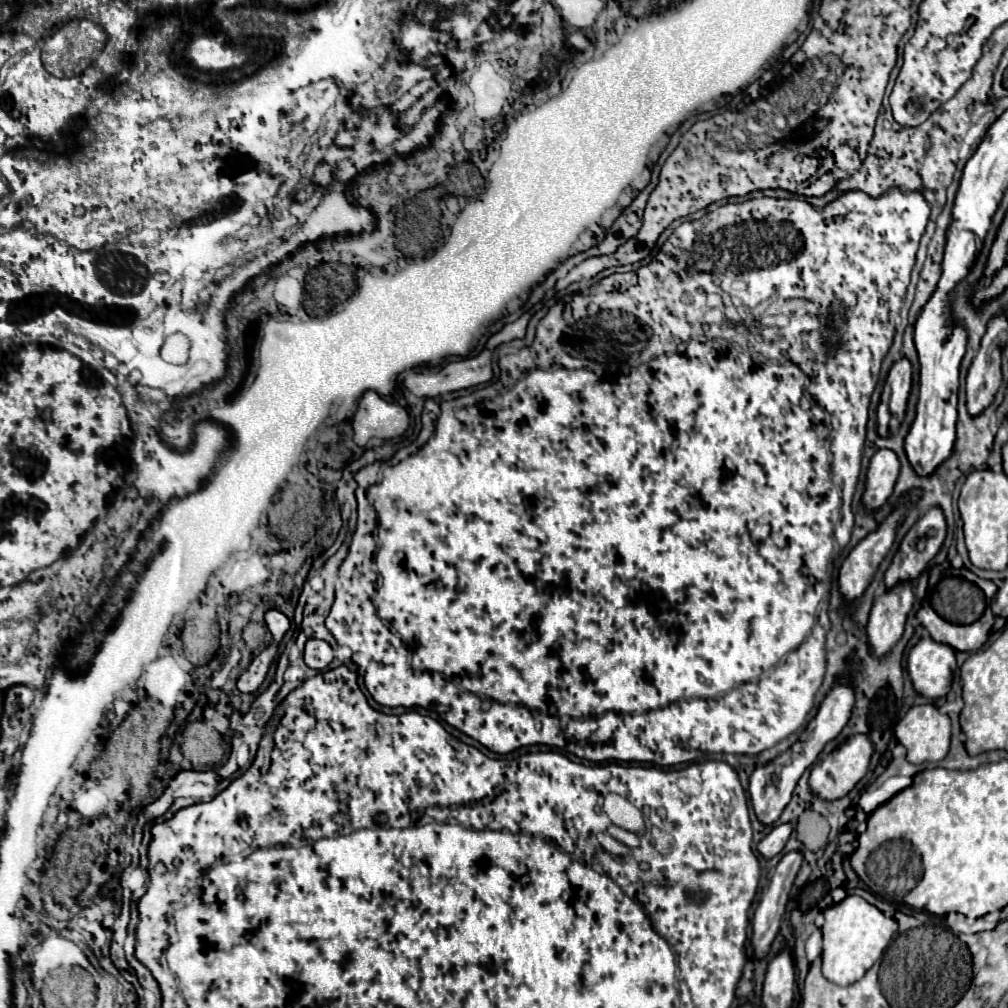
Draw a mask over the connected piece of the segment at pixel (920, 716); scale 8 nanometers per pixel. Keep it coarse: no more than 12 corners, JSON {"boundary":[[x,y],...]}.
{"boundary":[[932,703],[910,707],[896,725],[910,763],[942,761],[950,717]]}

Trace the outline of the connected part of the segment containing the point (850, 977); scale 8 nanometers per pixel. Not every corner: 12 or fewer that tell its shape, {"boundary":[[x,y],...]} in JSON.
{"boundary":[[858,895],[824,911],[821,972],[850,985],[882,957],[896,919]]}

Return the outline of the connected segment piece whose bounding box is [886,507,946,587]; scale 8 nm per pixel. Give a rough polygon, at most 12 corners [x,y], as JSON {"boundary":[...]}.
{"boundary":[[928,509],[904,535],[886,587],[916,579],[940,551],[946,517]]}

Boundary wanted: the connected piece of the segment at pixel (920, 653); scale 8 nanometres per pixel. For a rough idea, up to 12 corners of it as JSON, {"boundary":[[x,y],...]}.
{"boundary":[[920,639],[906,663],[914,689],[938,699],[950,691],[956,655]]}

